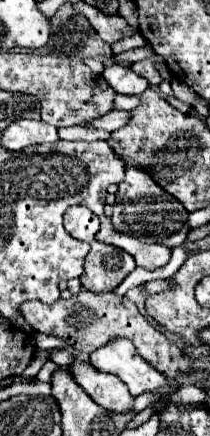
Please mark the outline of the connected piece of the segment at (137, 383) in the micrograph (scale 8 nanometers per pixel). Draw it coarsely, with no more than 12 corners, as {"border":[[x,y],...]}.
{"border":[[113,340],[91,364],[115,374],[133,398],[179,384],[143,360],[129,340]]}

